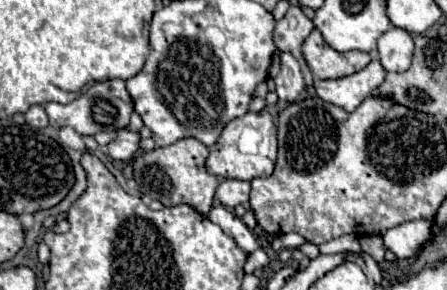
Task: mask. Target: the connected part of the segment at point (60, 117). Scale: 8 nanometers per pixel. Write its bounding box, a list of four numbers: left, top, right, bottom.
[44,79,134,135]

